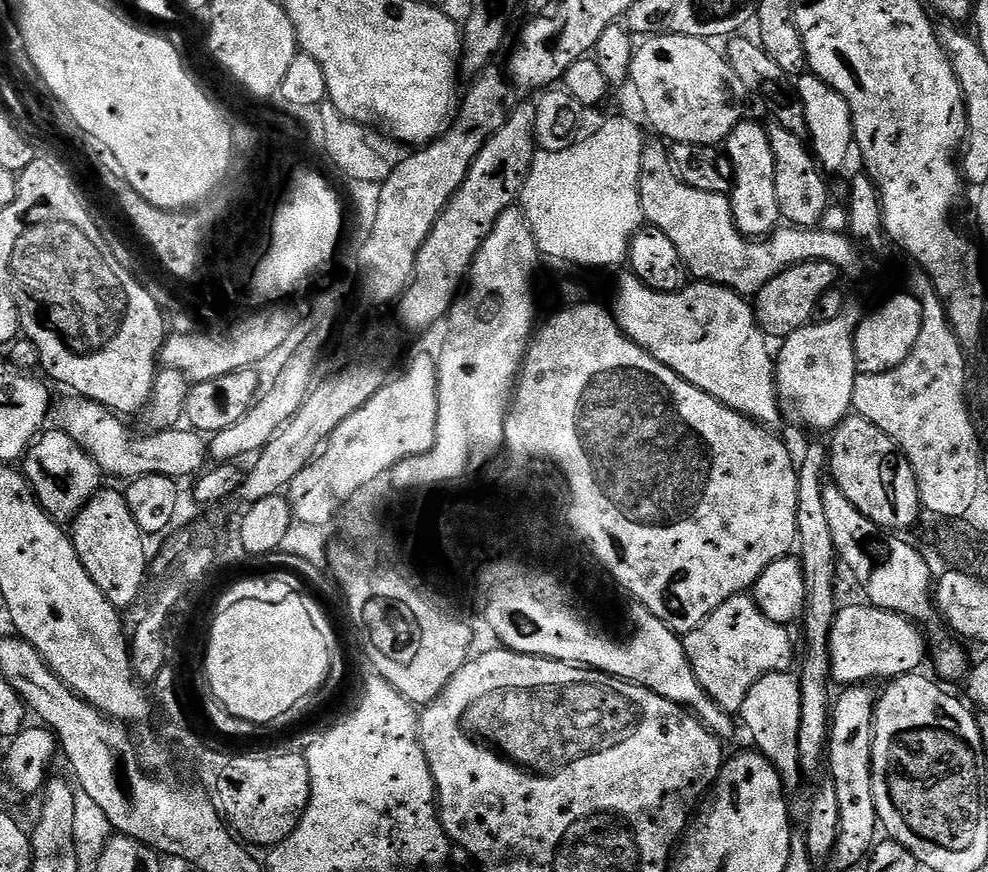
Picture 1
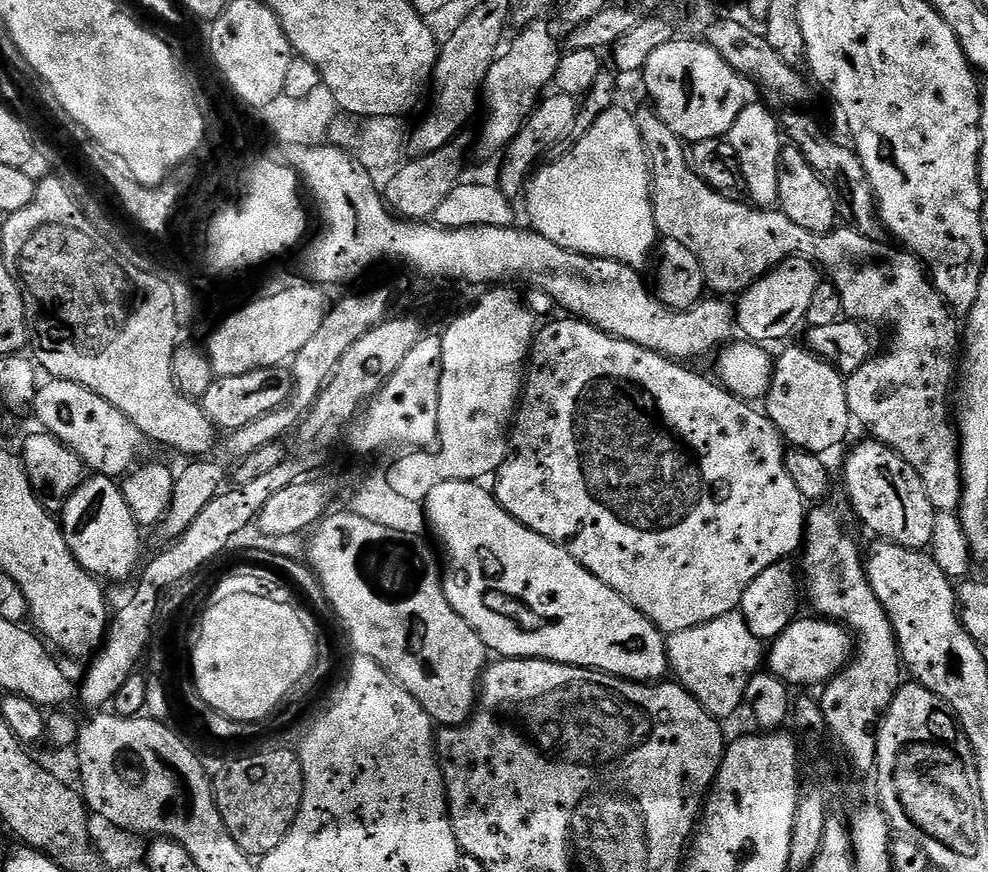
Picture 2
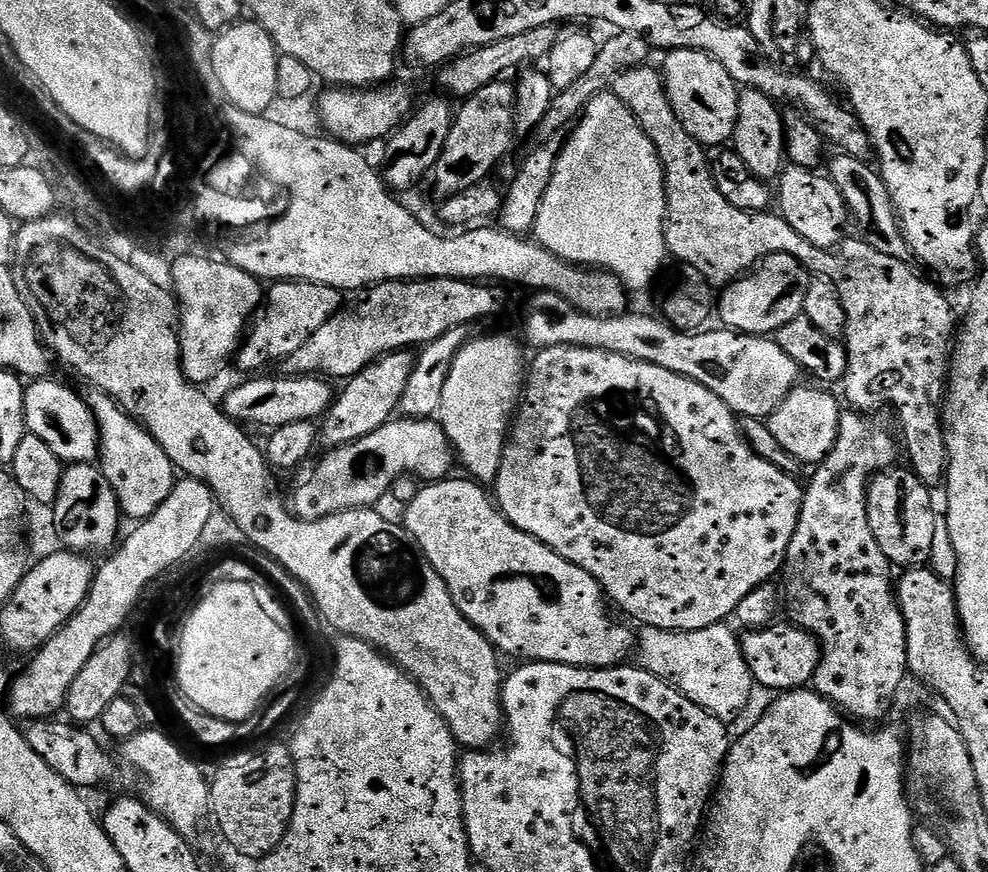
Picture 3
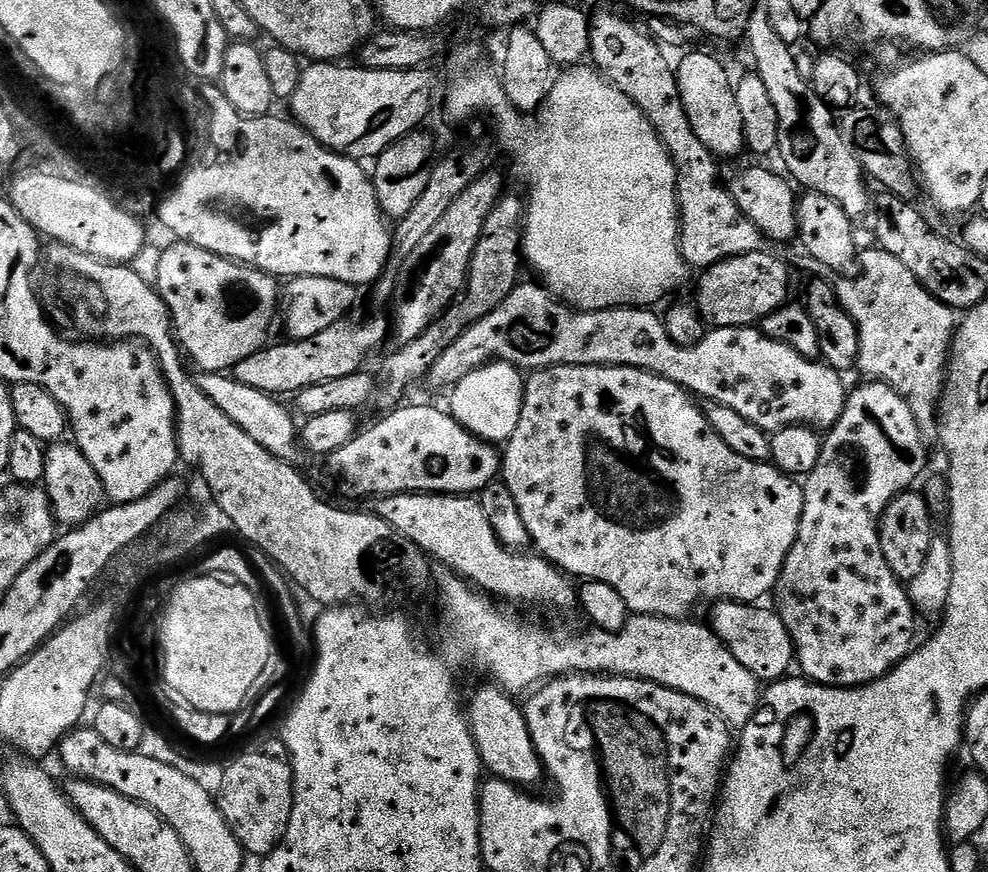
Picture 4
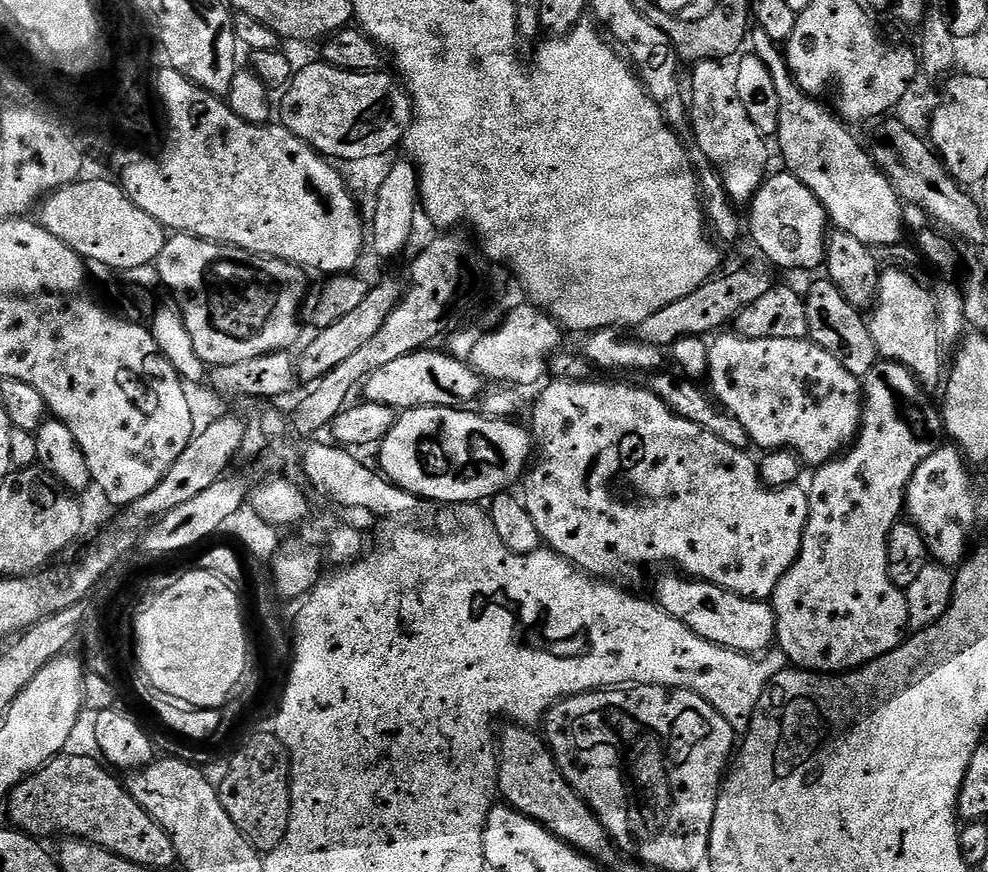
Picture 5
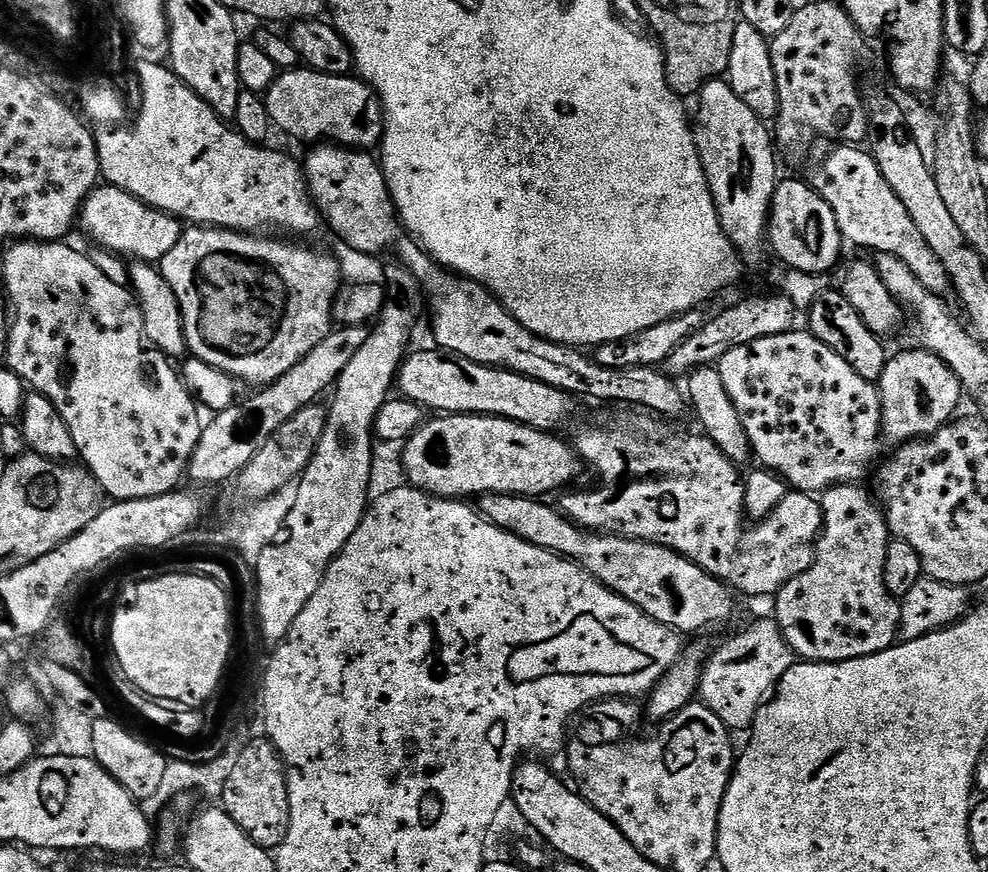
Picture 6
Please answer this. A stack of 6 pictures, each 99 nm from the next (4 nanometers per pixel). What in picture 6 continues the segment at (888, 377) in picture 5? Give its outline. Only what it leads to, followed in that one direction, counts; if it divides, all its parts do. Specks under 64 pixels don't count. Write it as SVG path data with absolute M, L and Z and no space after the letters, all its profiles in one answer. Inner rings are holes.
M923 348L889 357L878 387L880 431L883 439L887 443L889 440L892 446L899 445L905 438L933 436L939 428L945 428L957 415L956 407L962 397L962 385L954 370ZM856 482L851 484L836 484L834 487L828 488L825 492L819 493L818 499L820 501L824 524L820 527L820 536L814 545L812 565L802 574L798 574L798 578L786 582L786 586L780 589L774 597L774 603L776 603L774 619L777 626L780 627L780 633L786 638L788 645L792 647L793 653L804 662L833 664L834 662L846 662L854 658L866 658L870 654L878 654L882 650L892 647L898 640L900 630L900 600L895 596L891 596L886 590L886 578L884 577L886 546L890 539L888 520L884 517L883 507L878 503L877 497L873 495L873 493L871 496L866 489L859 488L860 486L861 485Z

